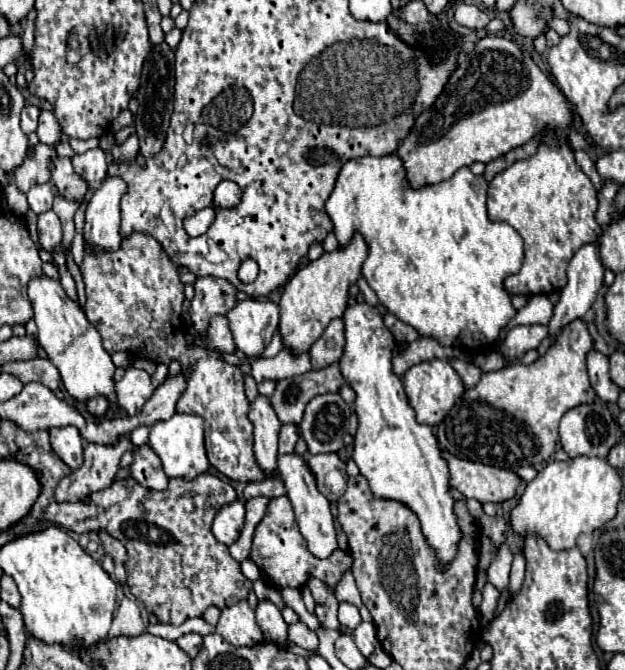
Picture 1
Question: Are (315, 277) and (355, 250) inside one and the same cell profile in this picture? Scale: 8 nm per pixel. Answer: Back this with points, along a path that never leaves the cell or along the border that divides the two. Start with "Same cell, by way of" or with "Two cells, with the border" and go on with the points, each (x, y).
Same cell, by way of (322, 271)

